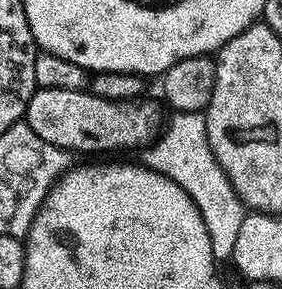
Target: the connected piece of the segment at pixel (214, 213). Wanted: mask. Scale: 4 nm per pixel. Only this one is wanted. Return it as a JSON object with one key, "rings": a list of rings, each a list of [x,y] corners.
{"rings":[[[174,112],[171,117],[161,135],[143,151],[146,153],[140,156],[141,163],[172,178],[172,182],[176,182],[176,186],[184,189],[188,198],[196,202],[196,210],[200,210],[200,218],[204,218],[204,226],[208,229],[208,242],[212,245],[215,261],[229,261],[236,250],[236,238],[240,235],[240,226],[248,209],[236,194],[232,182],[228,182],[220,162],[216,162],[212,146],[208,146],[205,115],[200,112]]]}

